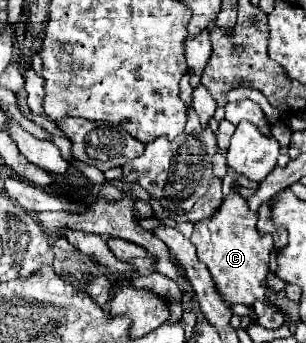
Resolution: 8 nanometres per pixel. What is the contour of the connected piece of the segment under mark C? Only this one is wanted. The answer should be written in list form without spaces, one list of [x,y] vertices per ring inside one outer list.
[[[235,192],[227,194],[221,208],[213,216],[195,222],[191,242],[197,248],[197,258],[211,272],[215,288],[227,306],[253,306],[255,300],[265,300],[265,278],[269,268],[269,254],[273,250],[273,238],[261,236],[255,226],[257,214],[251,212],[245,198]]]

